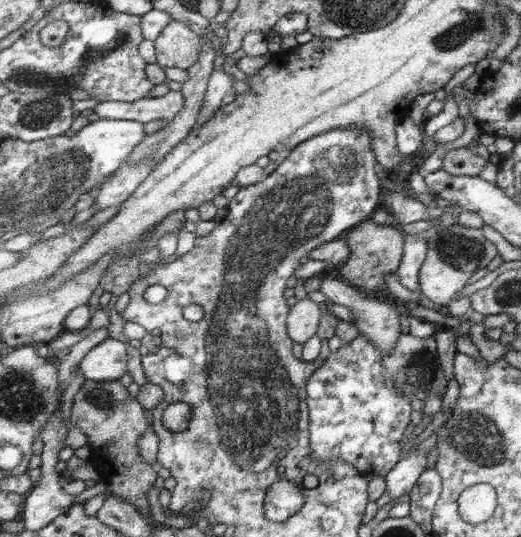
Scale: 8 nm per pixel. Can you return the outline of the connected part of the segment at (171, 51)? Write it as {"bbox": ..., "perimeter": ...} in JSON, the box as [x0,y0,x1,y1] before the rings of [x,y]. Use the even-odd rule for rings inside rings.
{"bbox":[154,21,201,71],"perimeter":[[[171,21],[154,43],[156,64],[163,68],[180,68],[187,71],[199,60],[201,38],[184,22]]]}

